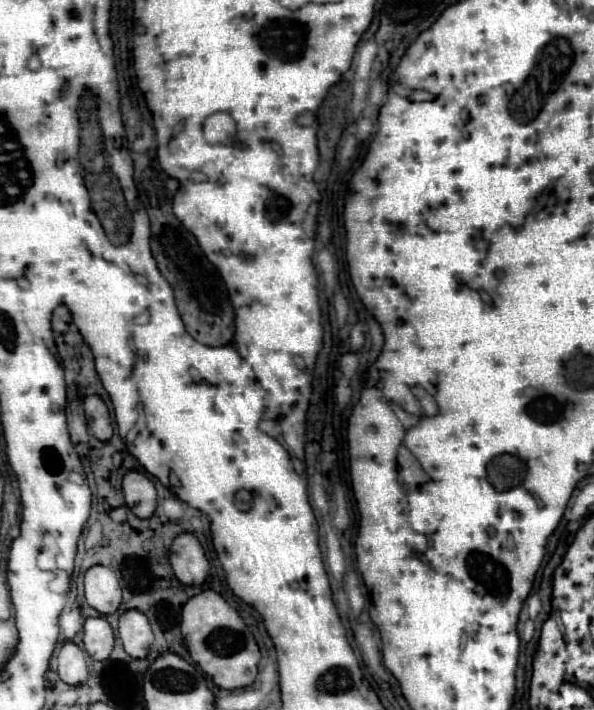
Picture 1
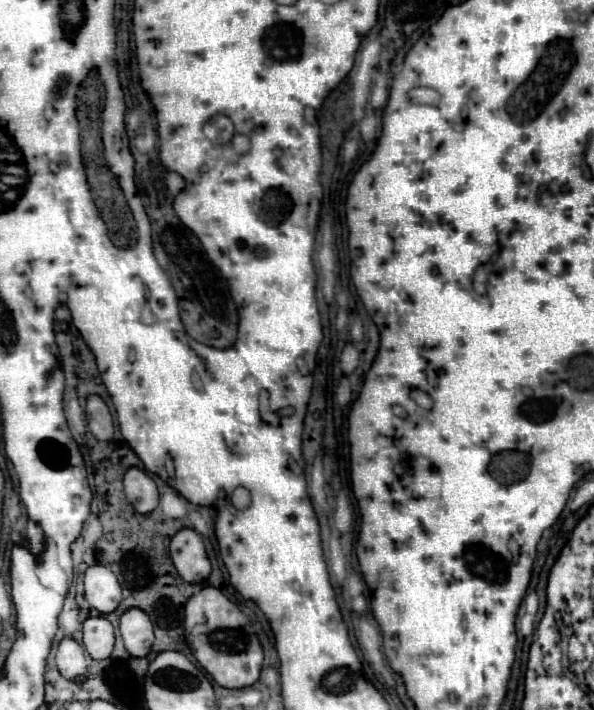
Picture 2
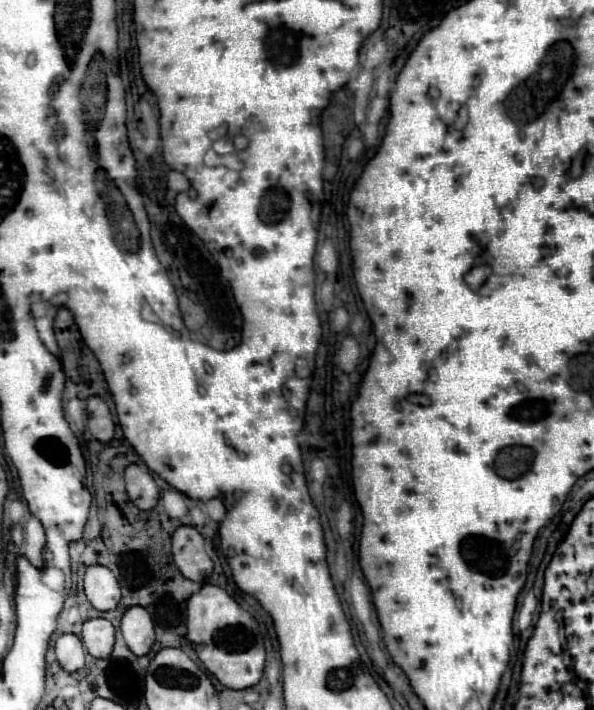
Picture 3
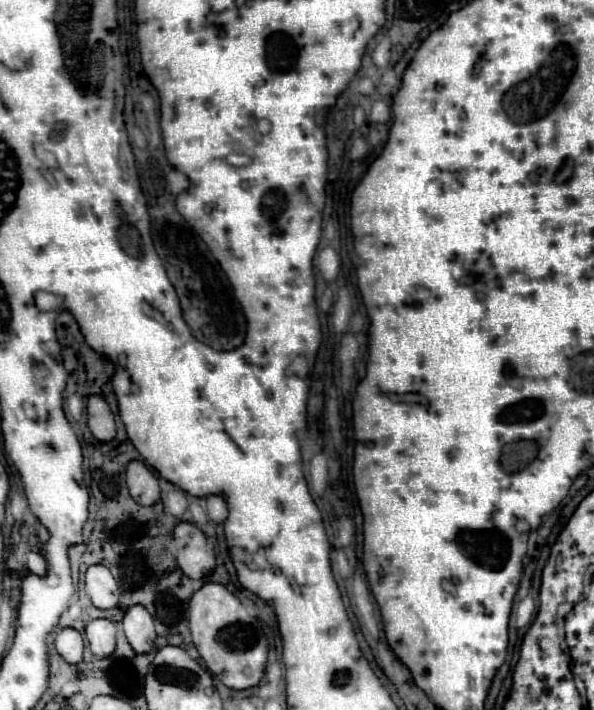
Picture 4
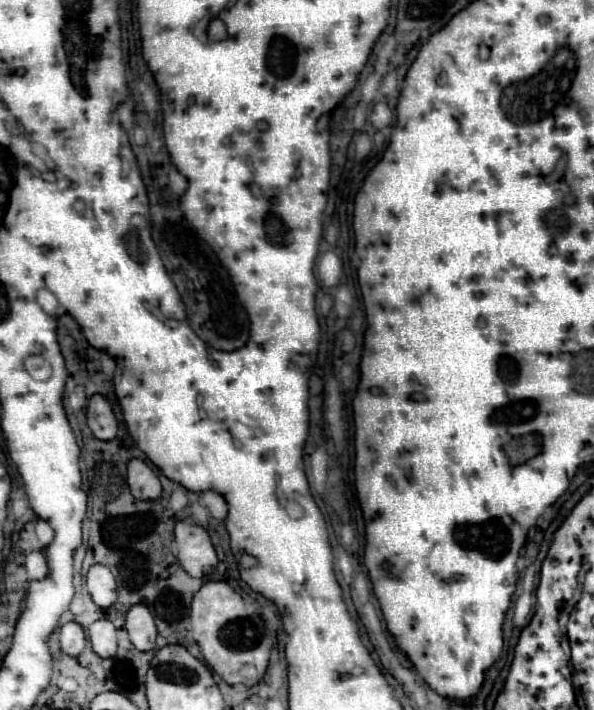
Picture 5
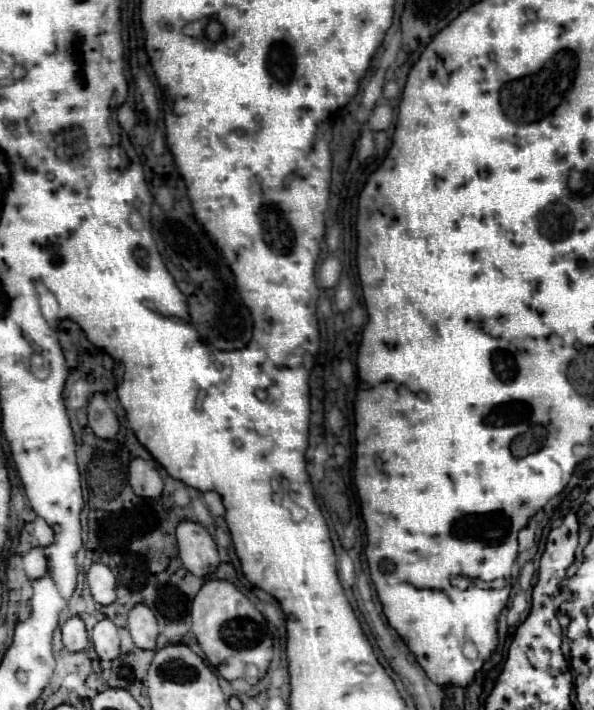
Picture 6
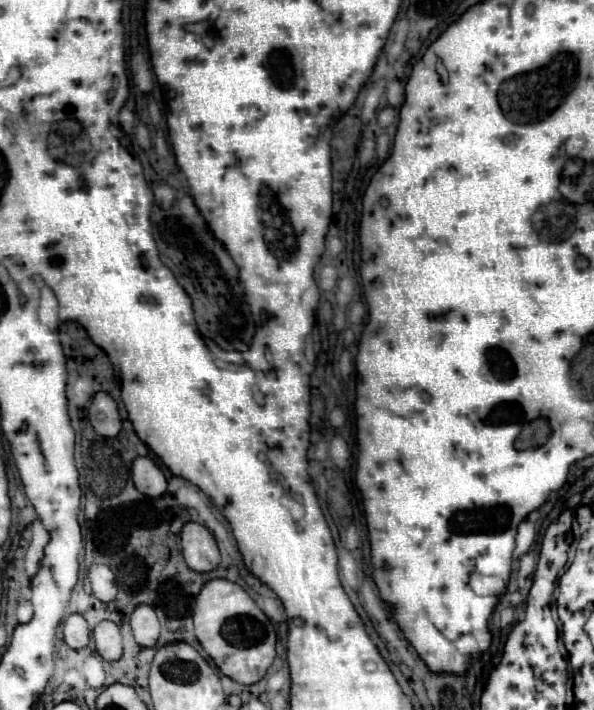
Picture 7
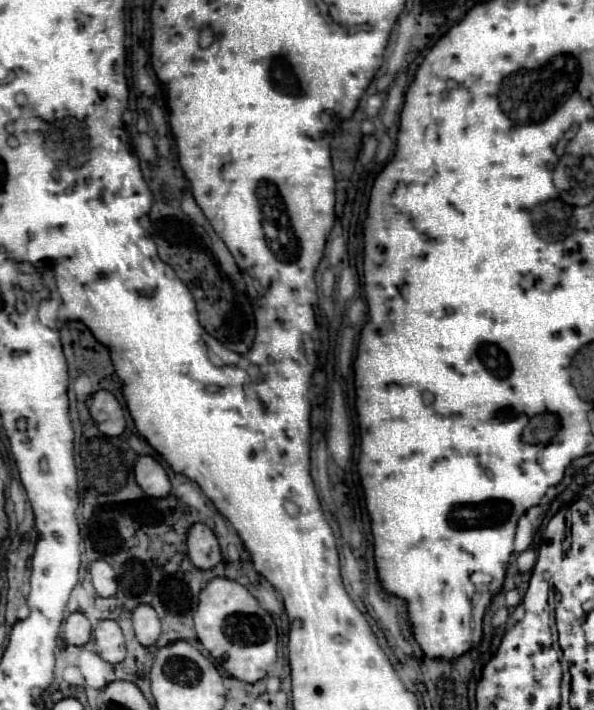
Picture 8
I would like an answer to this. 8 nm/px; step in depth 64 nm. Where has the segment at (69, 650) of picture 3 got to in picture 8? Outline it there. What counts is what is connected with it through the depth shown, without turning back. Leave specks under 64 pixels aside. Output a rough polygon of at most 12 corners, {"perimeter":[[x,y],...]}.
{"perimeter":[[82,612],[68,614],[64,636],[70,644],[84,646],[92,624]]}

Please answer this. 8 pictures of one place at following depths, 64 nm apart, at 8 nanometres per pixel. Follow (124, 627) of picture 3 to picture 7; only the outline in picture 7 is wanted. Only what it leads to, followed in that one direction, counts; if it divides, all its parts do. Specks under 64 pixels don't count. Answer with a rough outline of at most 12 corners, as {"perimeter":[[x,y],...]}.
{"perimeter":[[136,606],[130,616],[140,646],[156,644],[160,636],[152,606]]}

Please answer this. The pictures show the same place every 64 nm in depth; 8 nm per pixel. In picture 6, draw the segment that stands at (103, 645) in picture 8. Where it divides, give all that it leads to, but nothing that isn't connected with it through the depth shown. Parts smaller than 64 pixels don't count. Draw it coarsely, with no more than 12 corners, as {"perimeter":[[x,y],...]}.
{"perimeter":[[100,620],[92,644],[102,660],[120,656],[118,628]]}

